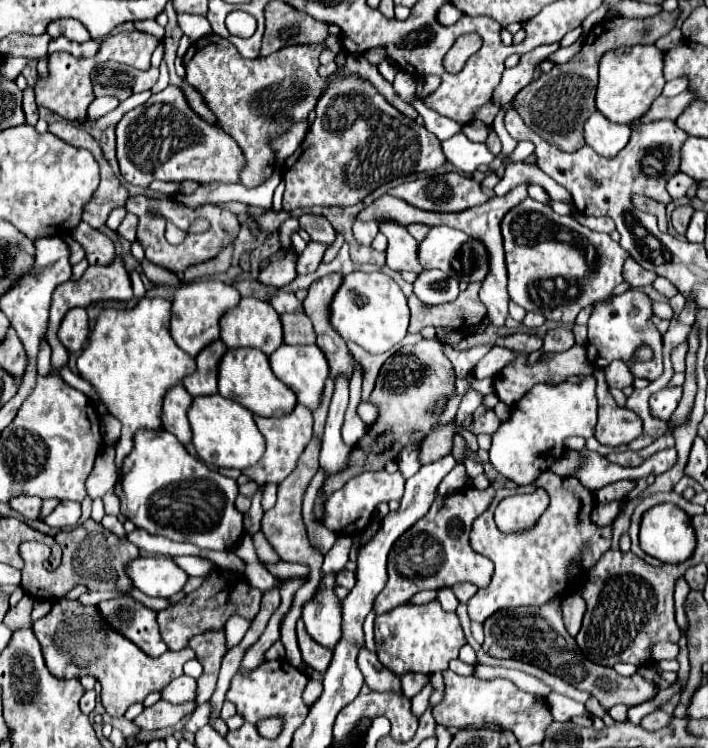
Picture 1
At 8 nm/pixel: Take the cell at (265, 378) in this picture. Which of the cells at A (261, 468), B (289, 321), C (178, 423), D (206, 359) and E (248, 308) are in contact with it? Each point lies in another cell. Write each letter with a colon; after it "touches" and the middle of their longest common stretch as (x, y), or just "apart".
A: touches (276, 416)
B: apart
C: apart
D: touches (218, 369)
E: touches (250, 347)

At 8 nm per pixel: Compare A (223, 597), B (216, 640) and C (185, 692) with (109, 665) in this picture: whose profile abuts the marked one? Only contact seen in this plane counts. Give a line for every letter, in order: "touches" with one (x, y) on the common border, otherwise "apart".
A: touches (177, 650)
B: touches (192, 650)
C: touches (171, 680)

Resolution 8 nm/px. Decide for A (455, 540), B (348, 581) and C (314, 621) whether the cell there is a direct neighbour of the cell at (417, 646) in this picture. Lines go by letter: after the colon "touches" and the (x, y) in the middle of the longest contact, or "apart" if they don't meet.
A: touches (393, 608)
B: apart
C: apart

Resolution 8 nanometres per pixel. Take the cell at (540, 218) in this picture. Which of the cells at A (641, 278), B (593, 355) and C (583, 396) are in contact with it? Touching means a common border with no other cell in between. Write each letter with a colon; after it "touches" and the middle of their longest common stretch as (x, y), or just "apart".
A: touches (622, 267)
B: touches (600, 299)
C: apart

